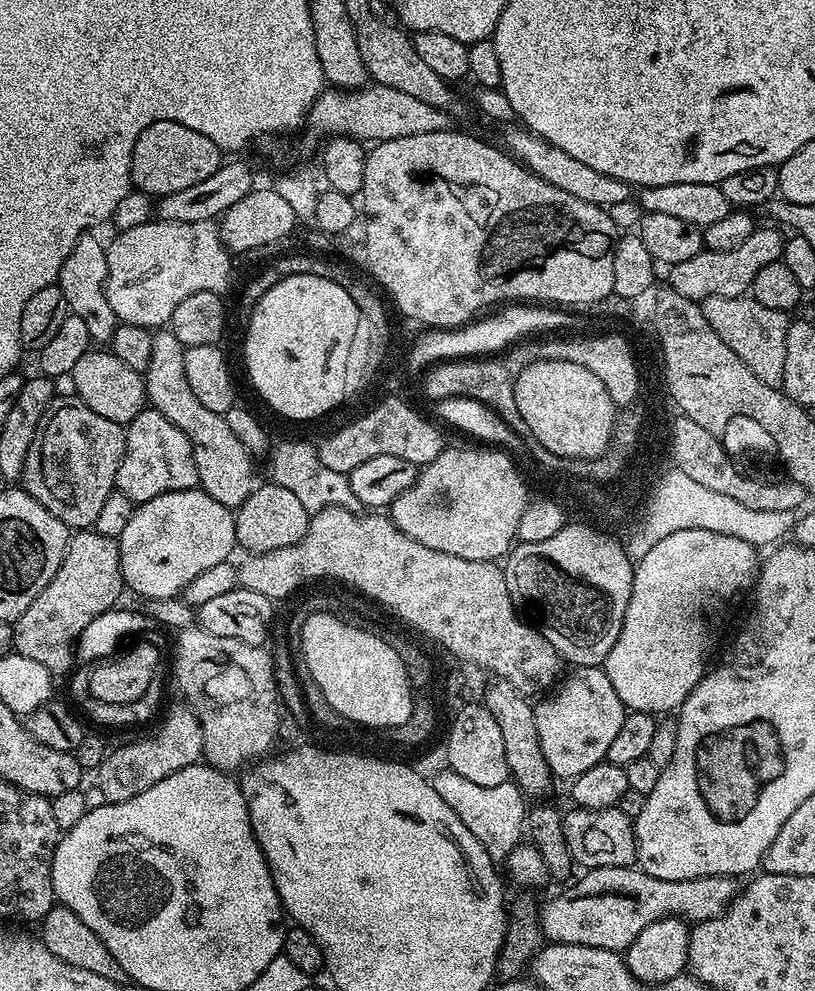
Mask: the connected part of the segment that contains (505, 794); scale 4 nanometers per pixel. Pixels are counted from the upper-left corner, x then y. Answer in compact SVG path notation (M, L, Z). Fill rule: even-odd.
M449 768L436 771L430 779L434 790L458 814L463 825L478 838L494 862L505 861L513 849L521 843L520 836L523 837L524 834L528 802L515 781L509 780L499 786L479 786Z

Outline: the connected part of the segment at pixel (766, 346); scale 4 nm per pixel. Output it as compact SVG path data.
M748 294L730 298L706 298L702 307L706 322L710 322L710 326L718 333L724 334L724 330L734 330L734 348L738 358L742 358L742 362L746 362L746 366L750 366L750 370L754 370L754 374L758 374L758 378L766 382L766 386L783 389L786 346L790 331L789 313L762 307Z

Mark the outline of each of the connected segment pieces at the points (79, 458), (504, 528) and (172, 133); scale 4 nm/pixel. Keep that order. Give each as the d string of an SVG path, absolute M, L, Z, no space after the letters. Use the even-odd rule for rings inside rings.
M59 404L47 413L35 442L30 446L30 454L24 463L22 487L69 530L88 530L95 525L98 513L102 511L102 502L110 498L116 487L118 466L124 457L125 429L110 422L110 418L102 418L102 414L94 414L94 410L85 404Z
M488 446L476 447L480 448L445 447L444 453L434 458L434 462L423 465L416 483L392 501L390 519L407 536L422 542L424 546L430 546L430 550L454 554L458 558L496 562L507 557L513 547L522 514L530 503L530 495L515 462L507 456L507 451L493 450Z
M159 120L146 126L146 130L138 134L138 142L134 142L132 182L147 196L159 198L203 182L220 169L221 163L220 148L214 146L206 134L198 134L198 130L190 130L190 126L182 126L173 120Z

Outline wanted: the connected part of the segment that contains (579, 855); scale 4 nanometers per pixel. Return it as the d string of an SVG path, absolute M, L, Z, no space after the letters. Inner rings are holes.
M579 806L569 807L569 812L563 813L564 837L566 846L570 850L573 861L581 864L581 869L590 868L630 868L636 864L636 825L633 817L618 806L610 808L582 808Z

